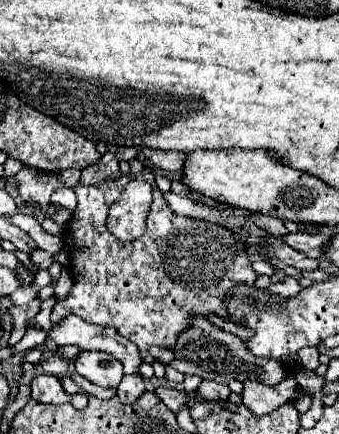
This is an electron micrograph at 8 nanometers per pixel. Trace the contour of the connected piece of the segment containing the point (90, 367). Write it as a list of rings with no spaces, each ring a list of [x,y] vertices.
[[[82,352],[74,366],[80,376],[102,388],[116,388],[124,376],[122,364],[106,352]]]

